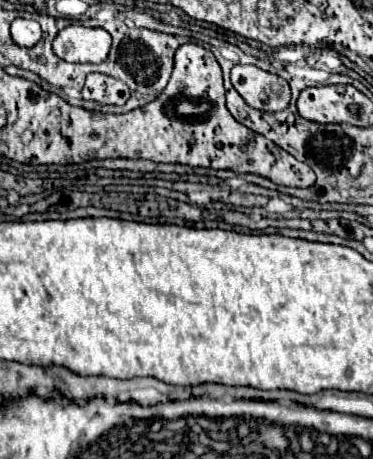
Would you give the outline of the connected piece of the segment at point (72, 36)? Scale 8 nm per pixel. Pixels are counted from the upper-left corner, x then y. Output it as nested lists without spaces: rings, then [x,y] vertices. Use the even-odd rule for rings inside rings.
[[[71,24],[53,40],[55,54],[65,62],[101,64],[111,48],[111,34],[103,28],[85,28]]]

